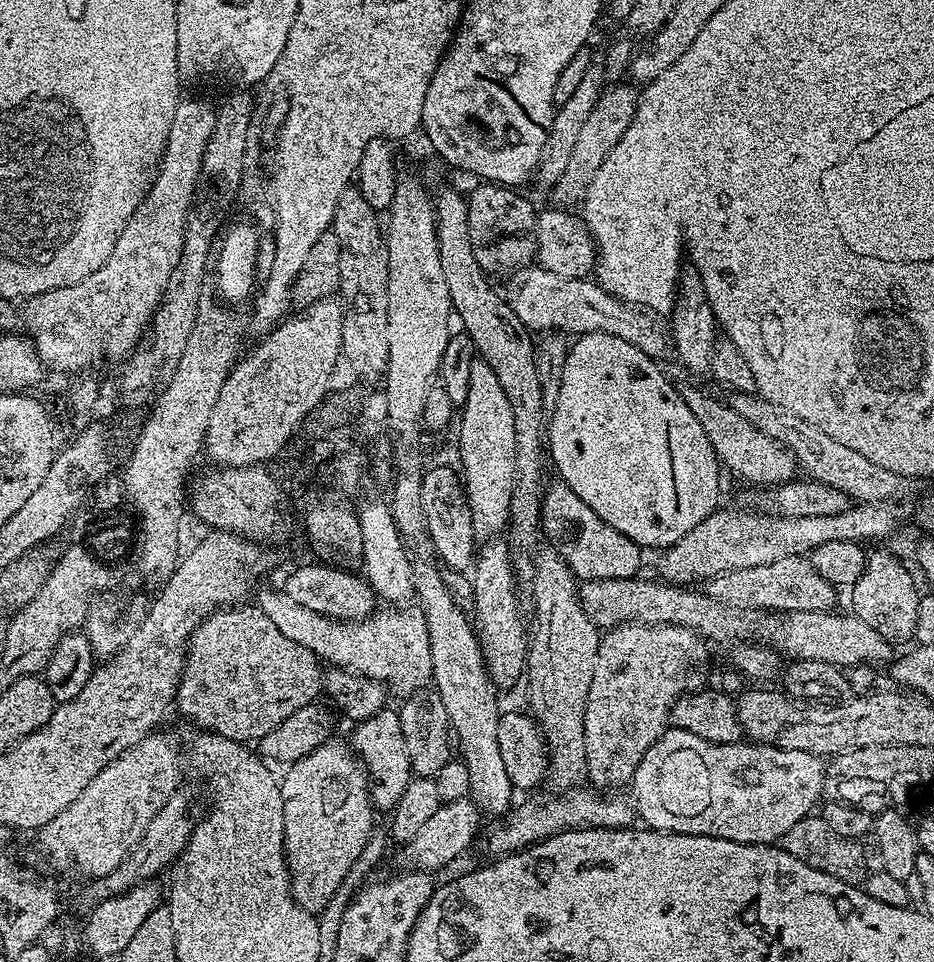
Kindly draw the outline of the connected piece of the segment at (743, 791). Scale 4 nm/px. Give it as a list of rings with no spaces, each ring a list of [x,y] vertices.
[[[669,727],[642,754],[630,781],[630,795],[637,817],[657,832],[717,836],[739,844],[772,844],[783,841],[786,830],[821,803],[825,775],[825,761],[802,750],[782,750],[755,742],[715,744],[698,738],[698,734]]]

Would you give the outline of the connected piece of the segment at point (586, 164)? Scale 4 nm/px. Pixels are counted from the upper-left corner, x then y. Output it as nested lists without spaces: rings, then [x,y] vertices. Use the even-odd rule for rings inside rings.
[[[631,83],[628,84],[620,84],[617,88],[609,87],[601,92],[594,110],[590,110],[590,115],[586,118],[582,131],[578,133],[574,150],[570,154],[570,163],[566,165],[566,171],[563,172],[562,178],[558,178],[558,182],[554,186],[557,205],[579,205],[583,201],[594,174],[598,174],[598,166],[602,166],[602,162],[606,160],[606,154],[610,154],[610,150],[614,150],[614,146],[618,144],[630,126],[636,113],[638,92]]]

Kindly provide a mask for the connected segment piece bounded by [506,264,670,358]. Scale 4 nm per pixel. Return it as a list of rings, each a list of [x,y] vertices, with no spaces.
[[[533,264],[515,272],[508,284],[506,302],[530,330],[559,330],[565,334],[601,332],[622,338],[653,358],[661,358],[670,352],[669,333],[665,329],[664,333],[647,311],[625,304],[605,291],[597,281],[585,277],[566,279]]]

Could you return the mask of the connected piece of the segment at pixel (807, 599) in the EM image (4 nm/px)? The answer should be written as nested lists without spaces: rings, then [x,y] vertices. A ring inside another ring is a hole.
[[[802,556],[723,572],[706,584],[707,596],[728,608],[759,608],[770,612],[831,612],[837,607],[836,592],[837,585],[822,578],[822,574],[814,570],[811,559]]]

